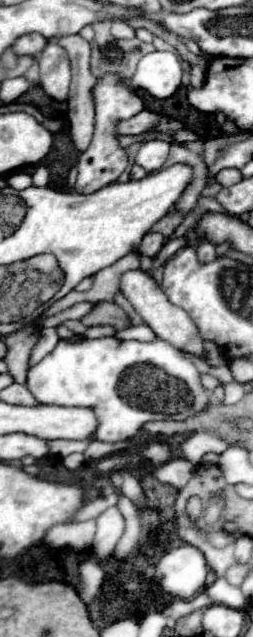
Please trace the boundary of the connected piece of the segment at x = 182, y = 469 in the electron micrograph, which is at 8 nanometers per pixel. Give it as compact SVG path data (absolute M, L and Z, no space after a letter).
M178 458L178 460L166 462L164 466L152 468L152 474L154 474L156 480L160 480L164 484L170 484L170 486L174 486L174 488L180 490L192 478L194 470L196 470L196 466L192 462Z

